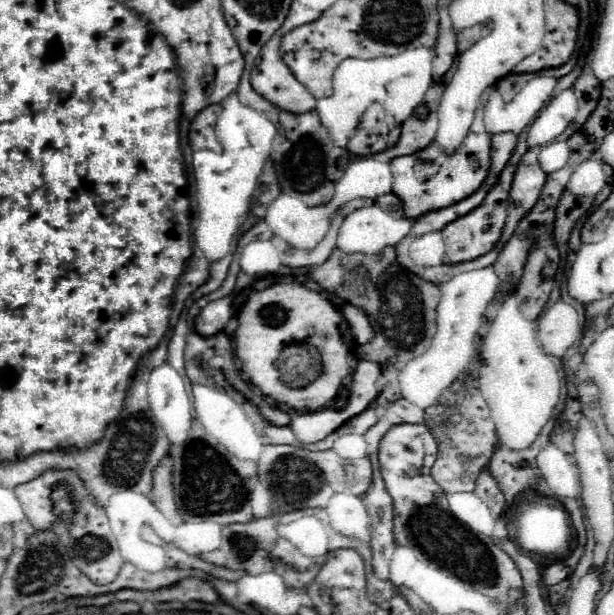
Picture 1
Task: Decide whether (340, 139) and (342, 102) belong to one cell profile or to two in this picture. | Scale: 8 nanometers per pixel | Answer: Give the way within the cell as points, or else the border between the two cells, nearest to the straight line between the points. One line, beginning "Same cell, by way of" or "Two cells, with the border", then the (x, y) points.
Same cell, by way of (342, 121)

